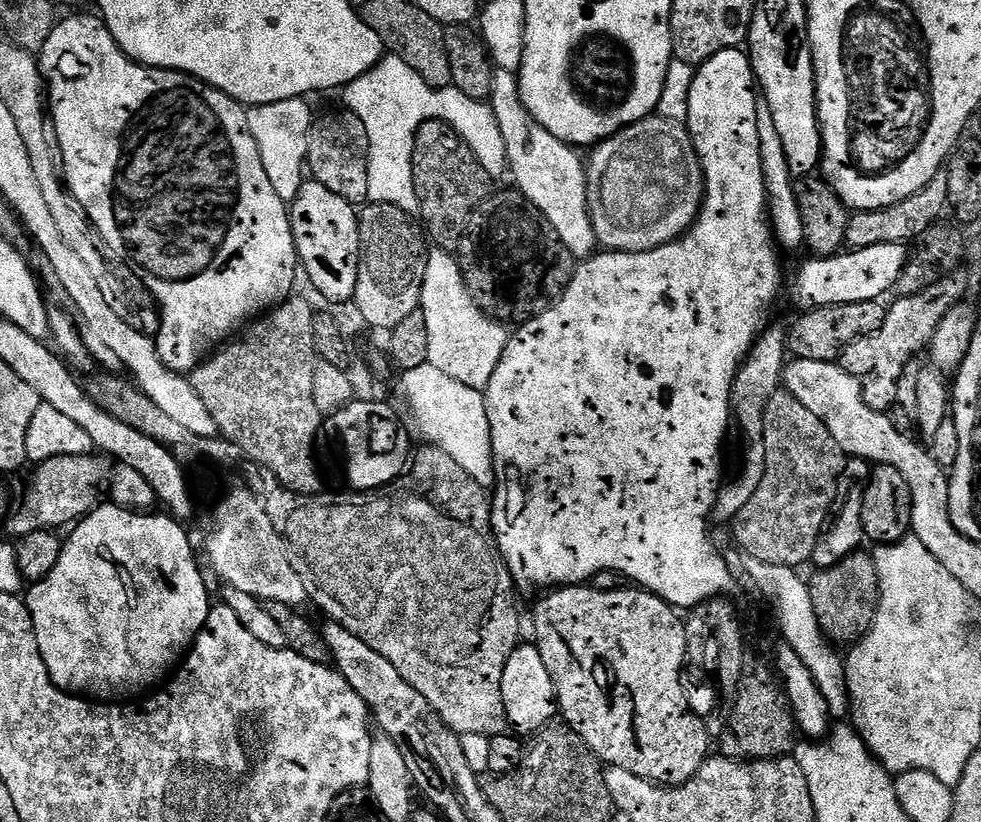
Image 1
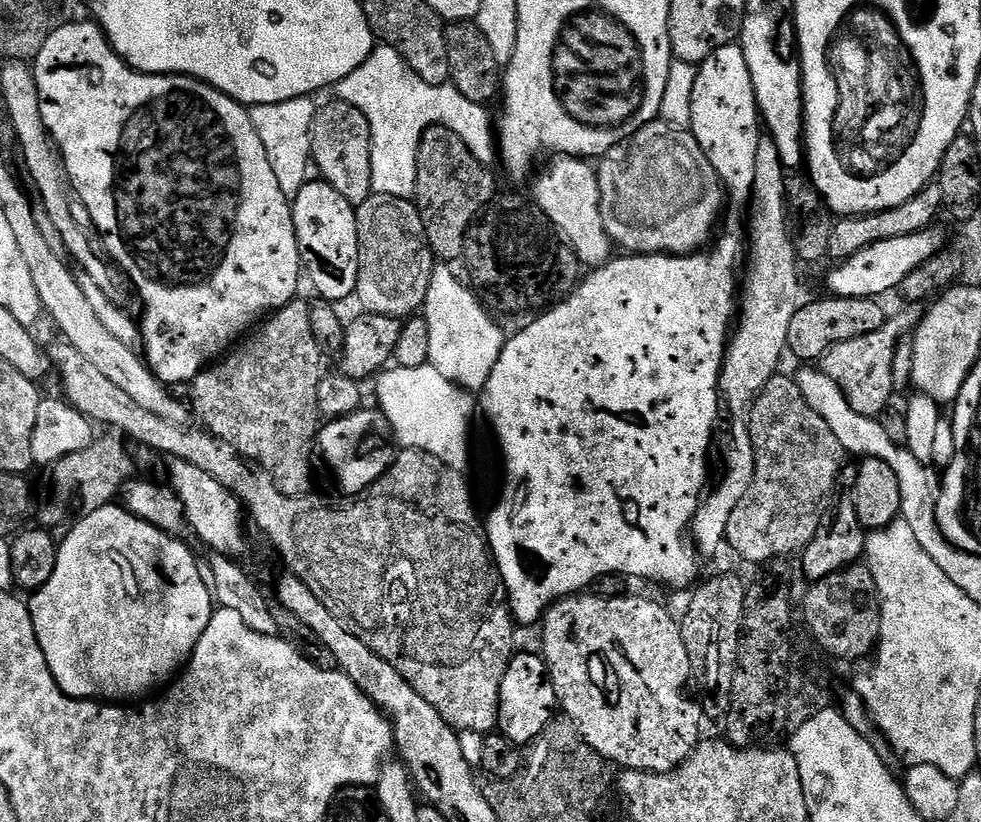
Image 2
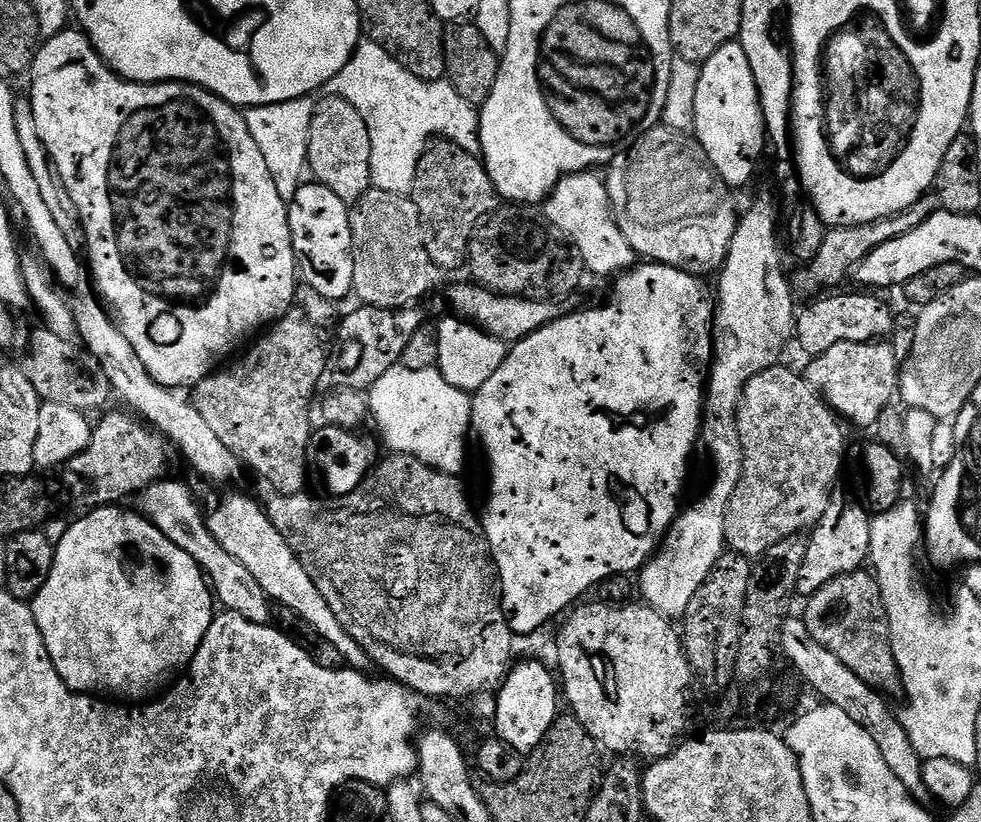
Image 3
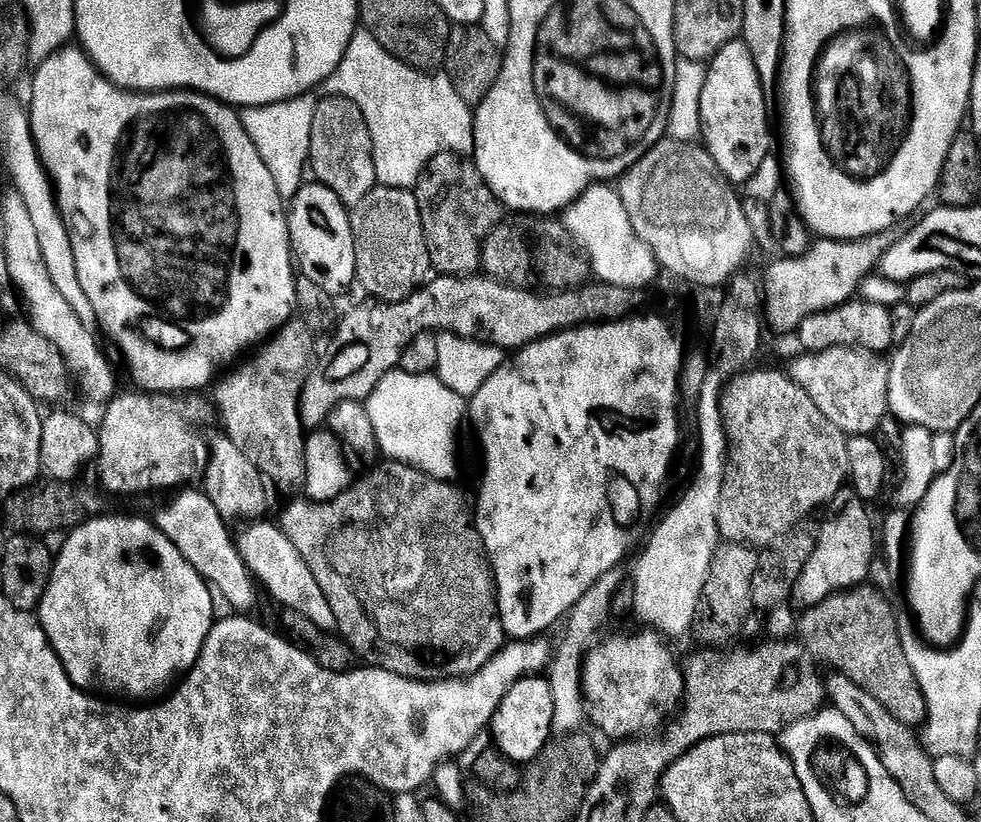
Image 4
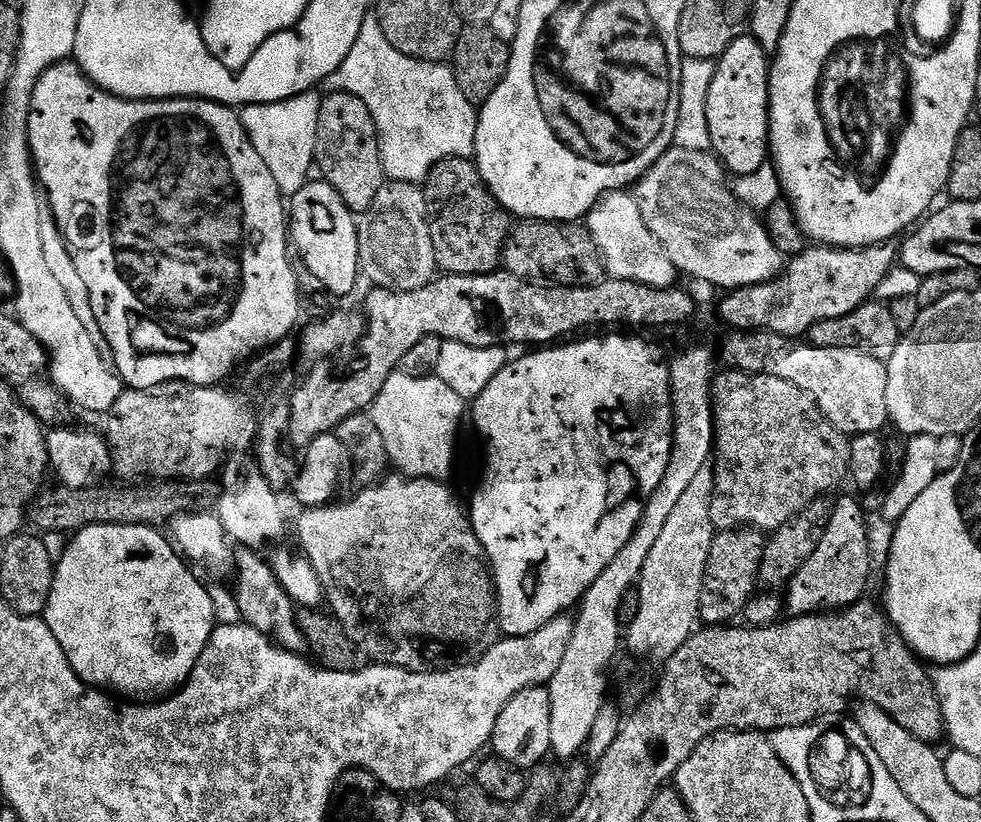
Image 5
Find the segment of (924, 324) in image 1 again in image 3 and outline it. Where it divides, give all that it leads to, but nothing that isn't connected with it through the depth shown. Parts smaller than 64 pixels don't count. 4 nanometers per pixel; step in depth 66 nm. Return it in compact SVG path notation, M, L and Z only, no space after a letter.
M838 342L831 350L826 350L826 354L815 357L812 364L806 371L806 379L817 393L822 397L825 404L836 413L837 417L849 420L852 424L857 424L860 428L868 428L871 424L876 424L880 420L880 415L888 408L892 396L897 395L900 386L901 361L896 361L896 352L888 345L888 342Z

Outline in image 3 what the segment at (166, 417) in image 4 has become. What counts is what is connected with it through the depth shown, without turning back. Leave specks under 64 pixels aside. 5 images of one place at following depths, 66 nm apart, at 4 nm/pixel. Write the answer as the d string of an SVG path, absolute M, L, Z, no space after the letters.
M127 411L111 412L99 417L100 424L98 420L93 427L90 446L62 468L73 498L88 500L89 509L119 505L124 502L120 500L135 497L169 475L169 441L135 415Z

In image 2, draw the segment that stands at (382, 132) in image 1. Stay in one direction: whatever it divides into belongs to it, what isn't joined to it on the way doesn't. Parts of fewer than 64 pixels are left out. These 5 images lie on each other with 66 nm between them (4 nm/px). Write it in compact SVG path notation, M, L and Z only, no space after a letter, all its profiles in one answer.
M377 46L372 49L370 58L354 70L346 78L342 78L338 85L339 99L346 101L350 106L362 110L366 114L366 122L370 122L372 135L372 190L377 196L393 196L403 200L412 200L416 194L416 155L418 146L424 138L427 128L449 128L454 130L466 142L468 149L478 158L478 162L489 166L495 165L498 160L498 140L494 135L494 120L488 117L489 109L482 104L470 102L470 98L462 98L457 88L448 84L427 84L418 78L412 69L404 63L398 50L387 46Z

